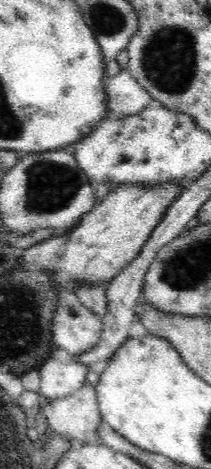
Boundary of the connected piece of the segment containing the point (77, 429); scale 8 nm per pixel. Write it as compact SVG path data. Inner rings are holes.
M90 383L59 400L44 401L41 410L51 434L68 436L73 447L84 444L99 444L98 428L102 417L98 408L96 389Z

